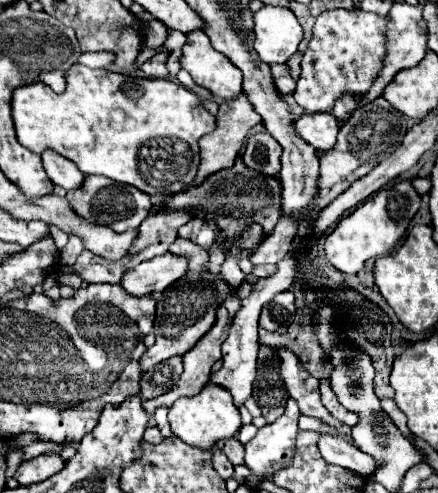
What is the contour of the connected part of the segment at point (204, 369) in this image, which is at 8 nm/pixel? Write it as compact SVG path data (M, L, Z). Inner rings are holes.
M228 298L220 308L218 308L218 316L216 316L216 324L212 326L212 330L196 344L196 348L192 348L186 356L184 356L184 372L182 372L182 376L180 376L180 380L176 382L176 388L172 388L168 394L162 394L162 396L158 396L158 398L152 398L152 400L144 400L144 410L148 412L148 416L150 416L150 426L154 426L156 422L152 422L152 416L154 416L154 410L156 408L160 408L160 406L166 406L166 408L170 408L178 398L182 398L182 396L194 396L196 392L200 392L200 388L208 382L208 378L210 378L210 374L212 374L212 364L216 362L216 360L220 360L222 358L222 354L220 354L220 346L222 346L222 342L226 340L226 336L228 336L228 328L230 328L230 324L232 324L232 318L234 318L234 314L238 312L238 308L240 308L240 300L238 298Z

